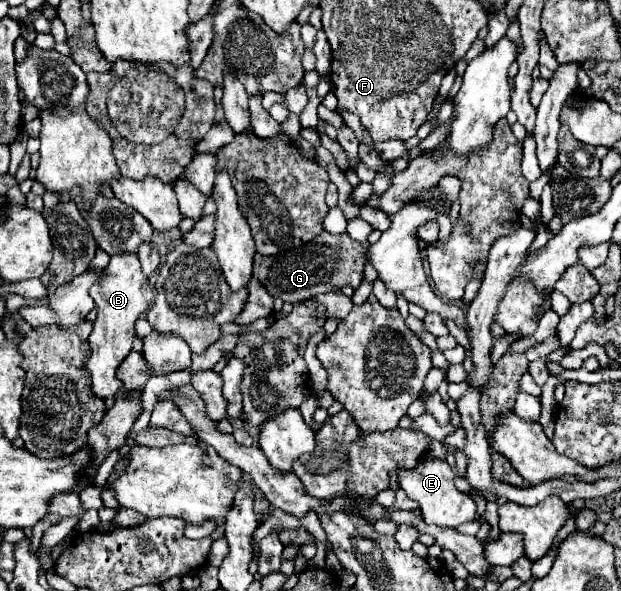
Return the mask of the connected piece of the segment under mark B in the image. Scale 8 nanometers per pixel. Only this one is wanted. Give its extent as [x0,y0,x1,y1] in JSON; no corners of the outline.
[86,253,154,399]

